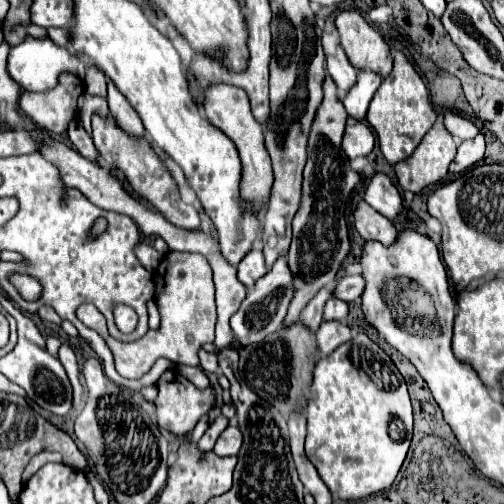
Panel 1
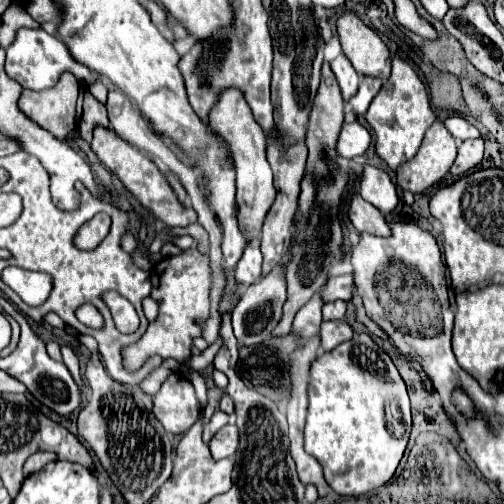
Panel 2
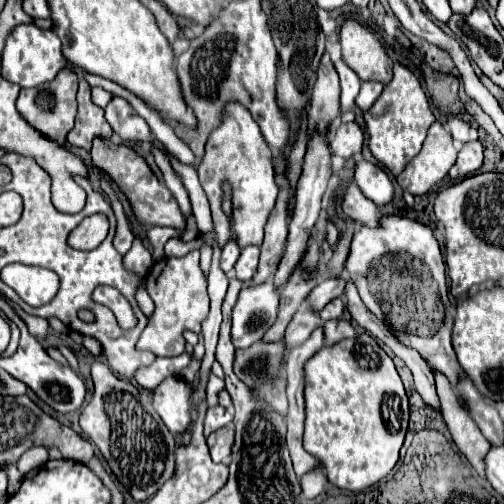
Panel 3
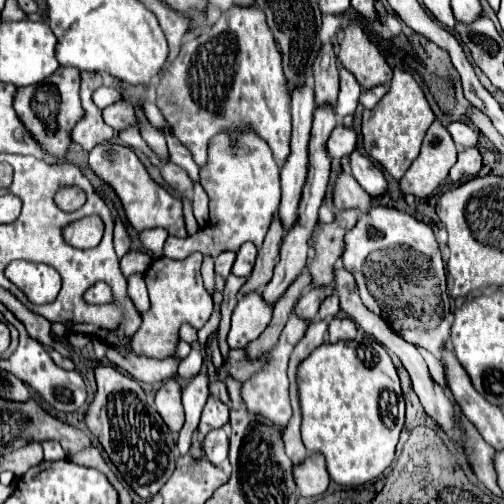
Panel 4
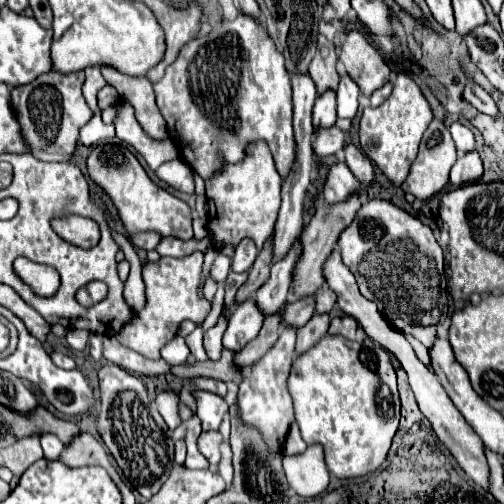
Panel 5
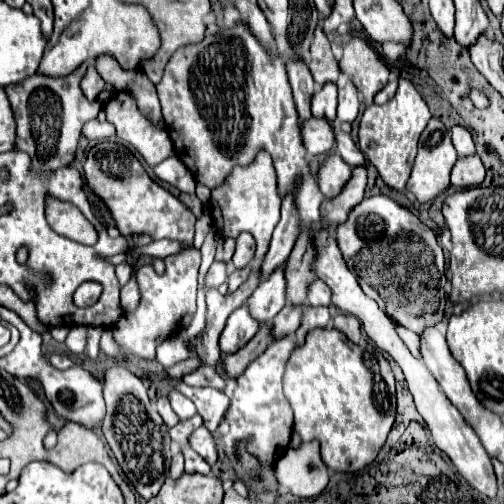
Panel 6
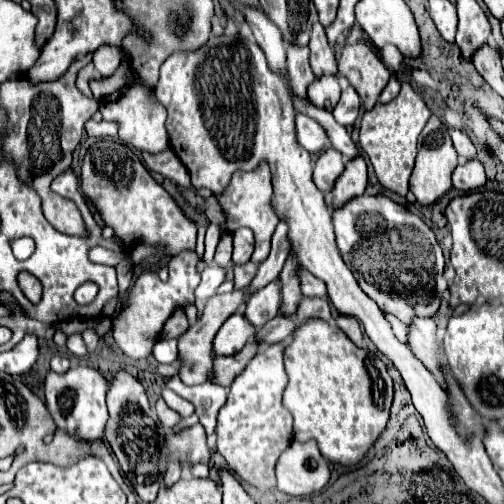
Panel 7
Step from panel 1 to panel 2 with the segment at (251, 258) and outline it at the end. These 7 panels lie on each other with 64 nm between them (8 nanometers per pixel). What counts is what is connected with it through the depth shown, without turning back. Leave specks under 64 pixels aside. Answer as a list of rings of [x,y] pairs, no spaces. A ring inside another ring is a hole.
[[[248,244],[248,248],[244,250],[240,262],[236,264],[236,280],[240,284],[250,286],[260,276],[262,276],[262,252],[260,252],[258,246]]]

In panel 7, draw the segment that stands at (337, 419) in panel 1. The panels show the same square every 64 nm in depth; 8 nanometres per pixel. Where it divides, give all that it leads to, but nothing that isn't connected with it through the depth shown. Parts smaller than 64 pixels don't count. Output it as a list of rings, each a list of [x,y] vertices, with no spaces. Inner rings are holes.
[[[310,320],[304,326],[300,326],[284,350],[284,366],[288,374],[288,386],[284,390],[284,406],[294,414],[294,440],[308,442],[316,440],[322,456],[340,466],[356,466],[368,450],[374,446],[374,442],[382,436],[386,430],[388,418],[390,418],[390,407],[393,402],[393,380],[388,372],[384,376],[370,374],[370,368],[366,368],[368,350],[358,348],[336,324],[328,324],[322,320]],[[374,386],[378,386],[376,396],[386,396],[384,400],[374,398]]]

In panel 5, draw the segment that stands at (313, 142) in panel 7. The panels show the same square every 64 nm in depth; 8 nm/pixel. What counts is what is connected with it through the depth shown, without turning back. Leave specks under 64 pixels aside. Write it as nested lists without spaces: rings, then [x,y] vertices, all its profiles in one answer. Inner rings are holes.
[[[332,126],[332,128],[316,132],[316,140],[314,140],[312,148],[318,156],[334,156],[344,150],[346,142],[350,142],[348,132],[340,130],[338,126]]]

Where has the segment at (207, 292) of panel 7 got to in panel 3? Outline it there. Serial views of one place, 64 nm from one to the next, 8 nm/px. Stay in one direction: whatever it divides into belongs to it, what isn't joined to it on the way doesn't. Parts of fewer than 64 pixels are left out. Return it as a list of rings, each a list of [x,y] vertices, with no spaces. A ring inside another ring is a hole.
[[[232,232],[230,240],[228,240],[226,246],[222,248],[220,268],[222,268],[226,274],[230,274],[230,272],[234,270],[234,264],[236,264],[236,260],[238,260],[238,256],[240,256],[240,246],[236,244],[236,236],[234,236],[234,232]]]

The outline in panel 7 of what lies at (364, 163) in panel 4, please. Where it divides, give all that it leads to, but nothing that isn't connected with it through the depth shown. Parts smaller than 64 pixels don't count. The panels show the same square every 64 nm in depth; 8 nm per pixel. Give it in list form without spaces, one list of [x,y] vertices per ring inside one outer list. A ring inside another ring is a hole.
[[[292,96],[292,98],[294,98],[294,108],[296,108],[298,112],[312,116],[314,120],[318,120],[318,122],[326,128],[332,146],[334,146],[346,160],[352,160],[352,156],[360,156],[360,150],[358,150],[356,144],[352,142],[352,138],[350,138],[350,134],[346,132],[346,128],[340,126],[330,112],[312,106],[308,100],[300,100],[300,98],[296,98],[296,96]]]

